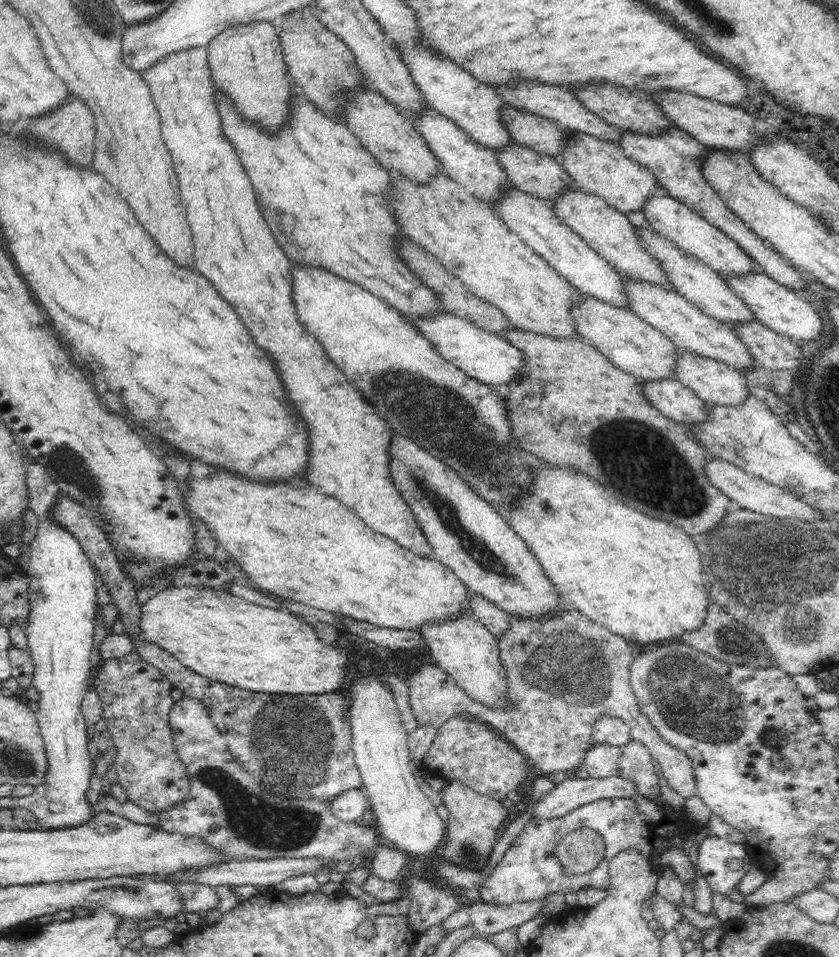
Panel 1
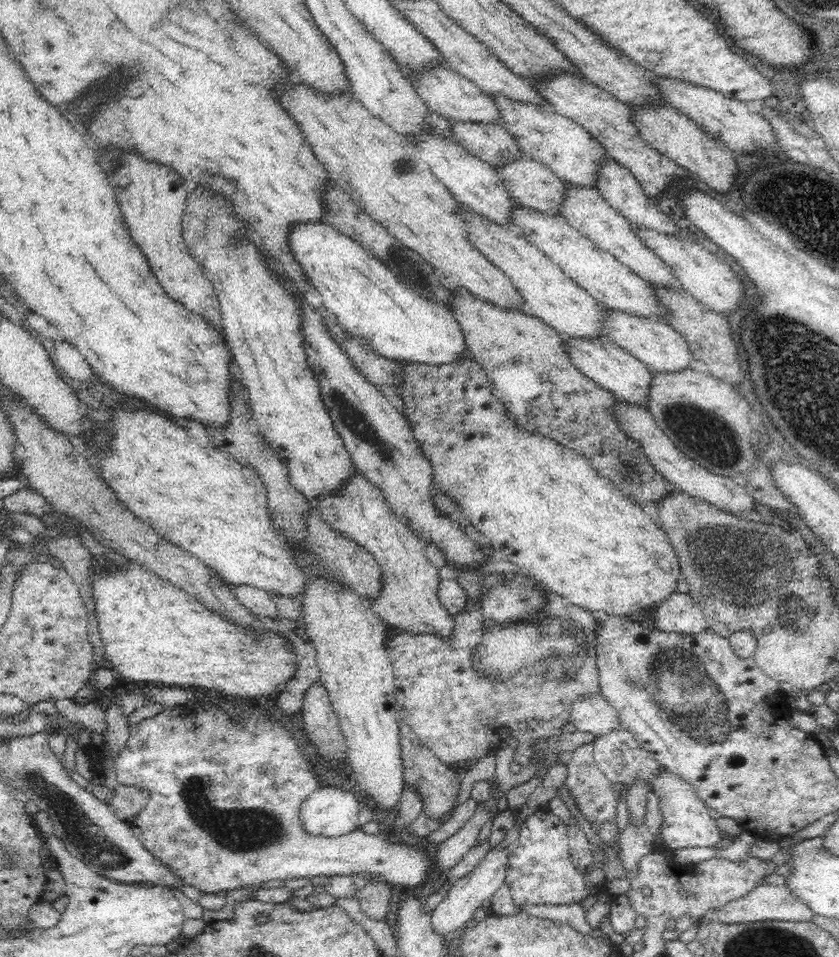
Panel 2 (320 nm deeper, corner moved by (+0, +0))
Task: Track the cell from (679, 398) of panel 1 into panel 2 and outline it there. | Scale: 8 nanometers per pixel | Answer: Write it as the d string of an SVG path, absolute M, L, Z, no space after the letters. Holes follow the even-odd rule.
M566 336L563 342L564 350L569 356L570 362L590 380L599 384L604 390L608 390L620 400L628 401L640 407L647 408L647 400L649 388L651 387L652 370L644 363L640 362L635 356L632 356L627 350L620 348L616 343L613 343L608 338L600 337L599 339L579 339Z

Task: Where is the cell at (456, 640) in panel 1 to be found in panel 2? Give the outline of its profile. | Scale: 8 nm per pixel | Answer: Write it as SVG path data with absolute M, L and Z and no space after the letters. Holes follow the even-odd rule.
M354 472L336 492L315 499L324 523L336 533L363 546L380 565L380 594L369 603L382 621L411 634L433 634L452 640L455 620L438 600L439 569L428 556L426 545L410 532L409 525L392 508L384 493L366 477Z

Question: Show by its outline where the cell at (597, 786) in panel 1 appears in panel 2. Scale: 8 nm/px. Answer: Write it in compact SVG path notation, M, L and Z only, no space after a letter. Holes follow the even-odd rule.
M500 842L498 846L490 848L471 872L459 878L431 914L433 931L448 938L462 930L467 922L472 919L474 912L482 906L482 902L494 896L496 891L504 884L509 856L510 854L505 853L505 848L501 846Z

